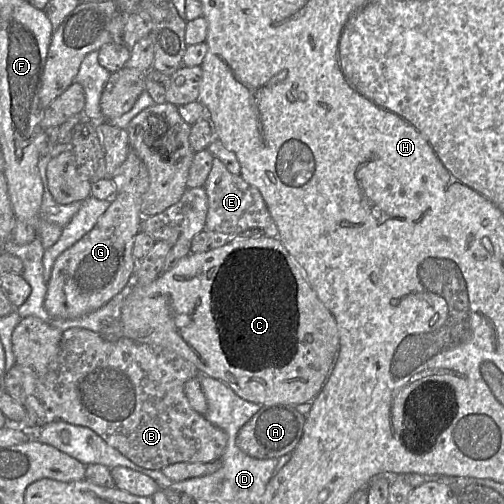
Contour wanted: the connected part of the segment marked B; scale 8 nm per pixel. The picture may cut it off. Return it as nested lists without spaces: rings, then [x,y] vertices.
[[[69,328],[63,331],[62,339],[58,349],[58,354],[51,368],[44,375],[37,375],[31,368],[14,365],[5,374],[5,391],[8,395],[18,401],[26,409],[25,417],[26,427],[44,426],[55,421],[64,421],[69,424],[84,426],[93,430],[108,445],[117,449],[121,454],[127,457],[136,465],[150,469],[160,470],[166,466],[175,463],[209,463],[221,459],[228,438],[226,433],[220,428],[212,425],[203,415],[196,412],[191,406],[184,392],[185,383],[201,374],[198,369],[187,360],[183,359],[176,353],[164,349],[162,347],[152,346],[149,344],[138,343],[129,338],[122,337],[112,342],[107,341],[99,333],[93,332],[85,328]]]

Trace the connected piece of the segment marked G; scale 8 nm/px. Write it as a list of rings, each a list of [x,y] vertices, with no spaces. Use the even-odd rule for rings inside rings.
[[[141,163],[134,192],[117,192],[107,210],[99,217],[95,226],[73,246],[65,250],[55,261],[48,281],[44,307],[51,318],[75,319],[89,314],[109,302],[134,280],[138,261],[133,256],[136,235],[141,231],[140,206],[149,186],[147,168]]]

